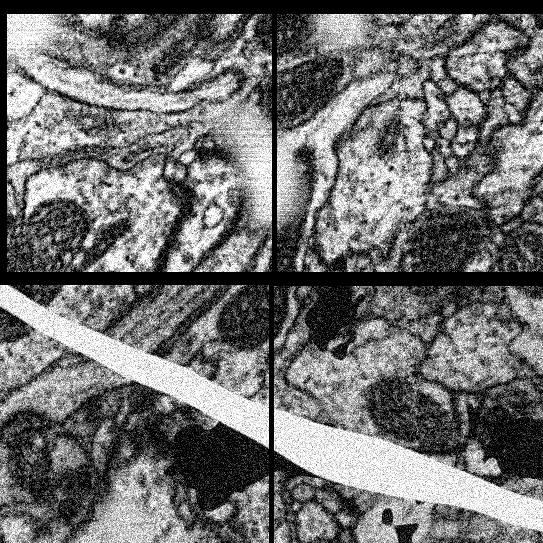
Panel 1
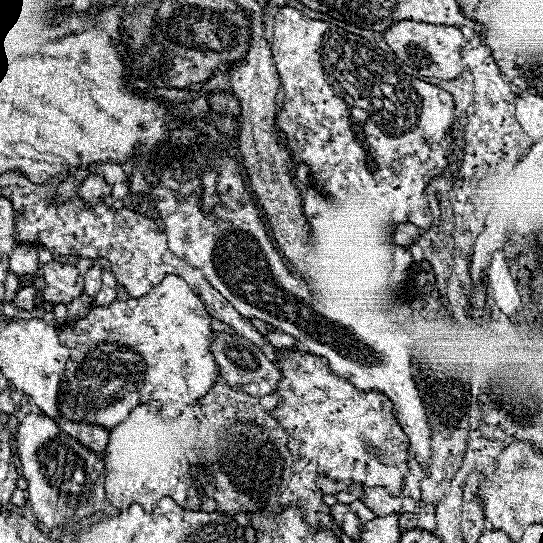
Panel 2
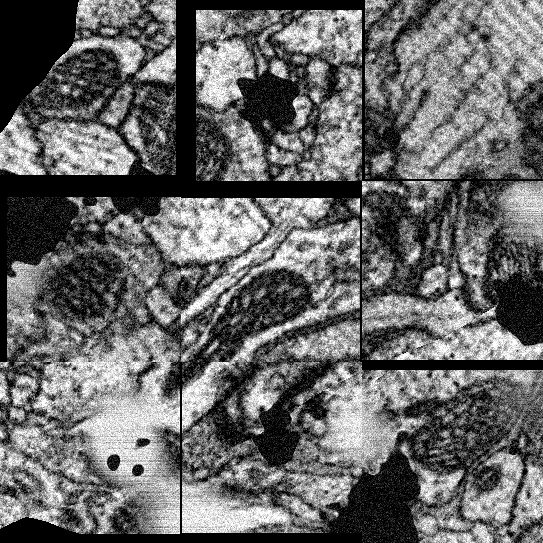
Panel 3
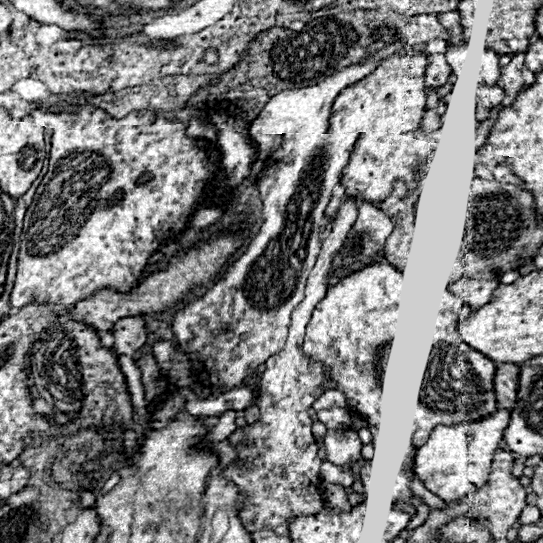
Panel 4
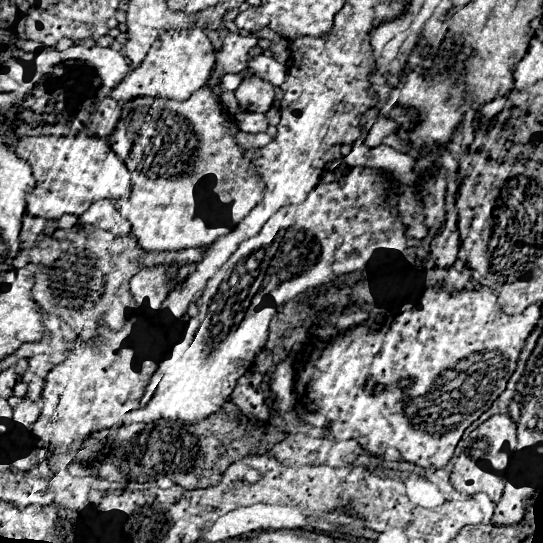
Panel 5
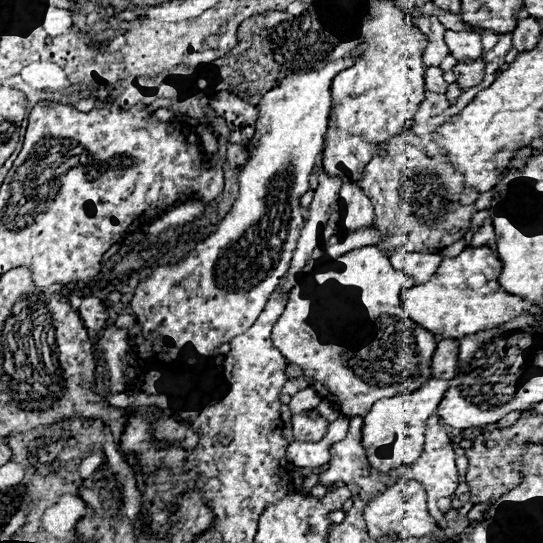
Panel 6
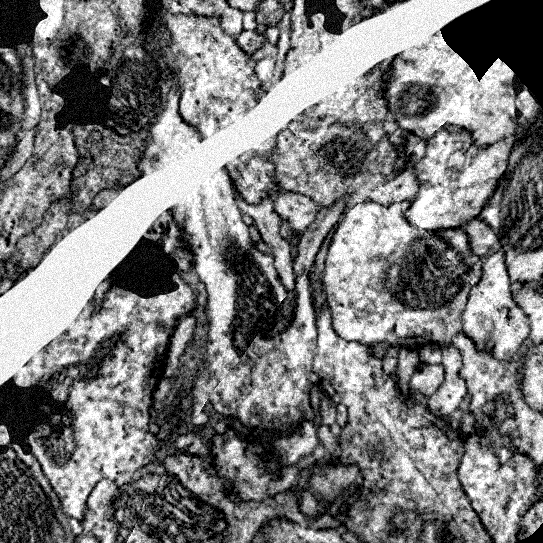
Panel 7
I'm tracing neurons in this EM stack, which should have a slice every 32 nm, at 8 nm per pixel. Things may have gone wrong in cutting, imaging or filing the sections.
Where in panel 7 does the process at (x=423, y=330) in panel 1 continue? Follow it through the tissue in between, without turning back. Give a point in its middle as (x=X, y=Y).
(x=404, y=187)

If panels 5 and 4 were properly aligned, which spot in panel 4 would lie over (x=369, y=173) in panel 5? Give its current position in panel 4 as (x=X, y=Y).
(x=225, y=385)

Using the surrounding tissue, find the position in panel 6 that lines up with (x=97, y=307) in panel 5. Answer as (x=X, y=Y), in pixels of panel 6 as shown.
(x=399, y=177)

